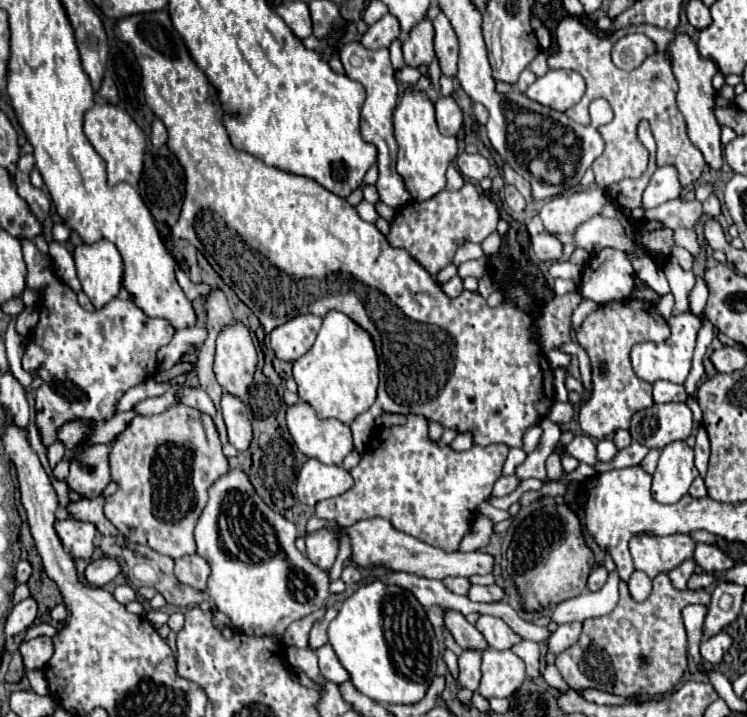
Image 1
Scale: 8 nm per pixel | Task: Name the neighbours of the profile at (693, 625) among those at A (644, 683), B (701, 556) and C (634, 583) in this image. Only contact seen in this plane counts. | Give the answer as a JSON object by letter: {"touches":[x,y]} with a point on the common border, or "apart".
{"A":{"touches":[691,604]},"B":"apart","C":"apart"}

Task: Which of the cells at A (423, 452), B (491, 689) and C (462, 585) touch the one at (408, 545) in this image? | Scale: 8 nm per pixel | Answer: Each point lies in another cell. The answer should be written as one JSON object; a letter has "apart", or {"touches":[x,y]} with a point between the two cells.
{"A":{"touches":[403,532]},"B":"apart","C":{"touches":[456,575]}}

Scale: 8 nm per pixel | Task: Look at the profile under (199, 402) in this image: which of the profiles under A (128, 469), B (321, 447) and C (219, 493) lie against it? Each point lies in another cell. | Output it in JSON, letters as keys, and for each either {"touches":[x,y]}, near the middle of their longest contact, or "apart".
{"A":{"touches":[195,409]},"B":"apart","C":"apart"}

